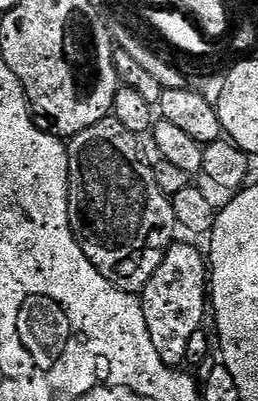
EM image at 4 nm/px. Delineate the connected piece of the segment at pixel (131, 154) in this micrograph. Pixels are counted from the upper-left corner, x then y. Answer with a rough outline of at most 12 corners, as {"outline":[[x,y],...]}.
{"outline":[[113,115],[69,138],[70,224],[141,294],[175,244],[171,198]]}

